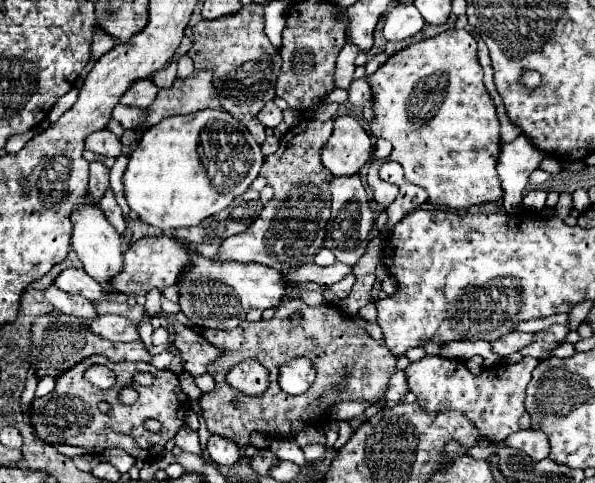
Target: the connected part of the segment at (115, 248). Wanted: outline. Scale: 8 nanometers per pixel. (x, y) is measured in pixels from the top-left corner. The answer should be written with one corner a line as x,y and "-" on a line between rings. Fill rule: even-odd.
82,204
74,214
72,214
72,224
74,224
74,234
72,234
72,248
78,254
80,262
84,264
84,270
88,276
92,276
96,282
100,282
102,290
106,294
116,294
118,290
108,284
112,276
120,274
122,270
122,238
120,234
112,228
112,224
106,220
102,214
100,206
94,204

